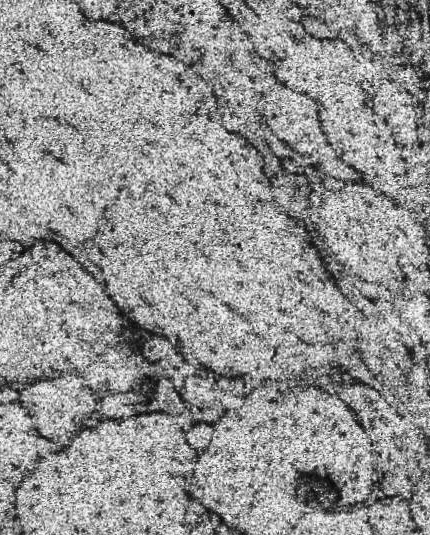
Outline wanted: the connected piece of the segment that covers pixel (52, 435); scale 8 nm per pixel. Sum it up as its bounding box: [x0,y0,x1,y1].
[22,374,96,442]

